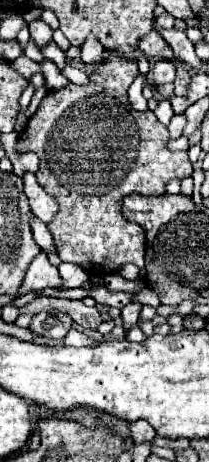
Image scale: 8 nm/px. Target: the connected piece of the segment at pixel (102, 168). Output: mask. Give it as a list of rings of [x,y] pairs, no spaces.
[[[107,56],[105,62],[99,64],[97,72],[91,74],[91,84],[69,84],[67,88],[47,92],[39,110],[29,118],[17,142],[17,152],[33,150],[39,156],[41,164],[37,170],[37,182],[45,188],[49,196],[57,200],[59,212],[53,216],[51,222],[47,222],[47,228],[53,234],[61,262],[79,264],[93,276],[105,276],[109,272],[115,272],[127,262],[143,268],[145,230],[139,224],[123,220],[121,200],[129,192],[161,196],[165,194],[165,186],[169,180],[183,180],[185,176],[193,174],[187,152],[171,152],[165,148],[169,132],[155,118],[155,114],[151,110],[137,112],[131,108],[127,100],[127,90],[137,74],[137,62],[123,56]]]

